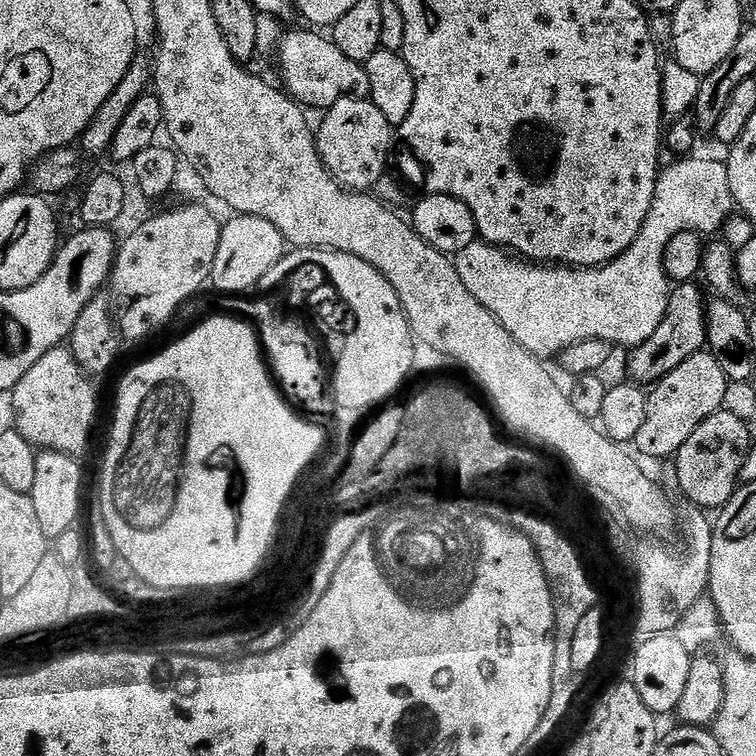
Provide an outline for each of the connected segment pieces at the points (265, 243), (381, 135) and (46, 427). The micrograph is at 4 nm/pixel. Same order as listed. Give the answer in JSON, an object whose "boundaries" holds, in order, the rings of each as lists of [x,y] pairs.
{"boundaries":[[[[257,216],[231,217],[229,224],[225,223],[220,230],[218,254],[214,258],[214,266],[210,284],[217,293],[251,292],[259,284],[262,277],[271,273],[273,266],[283,258],[286,251],[284,235],[266,218]]],[[[345,96],[327,109],[323,116],[324,121],[321,122],[320,128],[318,124],[314,135],[320,161],[328,167],[328,173],[345,188],[375,189],[386,175],[387,168],[384,167],[388,164],[392,136],[394,140],[394,125],[382,118],[378,106],[374,106],[371,100],[355,96]]],[[[67,347],[51,348],[30,370],[26,370],[26,378],[18,382],[18,386],[10,393],[12,412],[16,415],[15,431],[22,434],[37,449],[52,449],[64,452],[72,457],[79,457],[79,452],[88,448],[88,439],[92,436],[92,423],[96,420],[96,392],[92,389],[93,381],[78,366]]]]}

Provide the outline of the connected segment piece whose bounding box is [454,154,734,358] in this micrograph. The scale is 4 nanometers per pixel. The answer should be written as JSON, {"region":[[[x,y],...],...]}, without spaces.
{"region":[[[697,154],[687,158],[678,158],[672,164],[661,167],[660,177],[656,180],[654,202],[650,206],[650,214],[646,214],[646,222],[634,238],[634,242],[617,260],[609,264],[597,264],[594,268],[578,268],[575,266],[557,266],[551,262],[533,262],[521,258],[511,251],[495,244],[477,242],[466,246],[466,250],[455,253],[454,263],[458,270],[458,278],[482,302],[482,306],[492,309],[505,330],[521,344],[530,346],[532,353],[541,358],[556,358],[564,349],[583,340],[612,338],[619,328],[628,328],[629,349],[634,349],[662,322],[668,305],[670,281],[664,268],[664,255],[668,243],[679,234],[689,230],[705,230],[704,228],[723,229],[728,217],[734,212],[734,201],[730,190],[728,166],[723,159],[703,160]]]}

